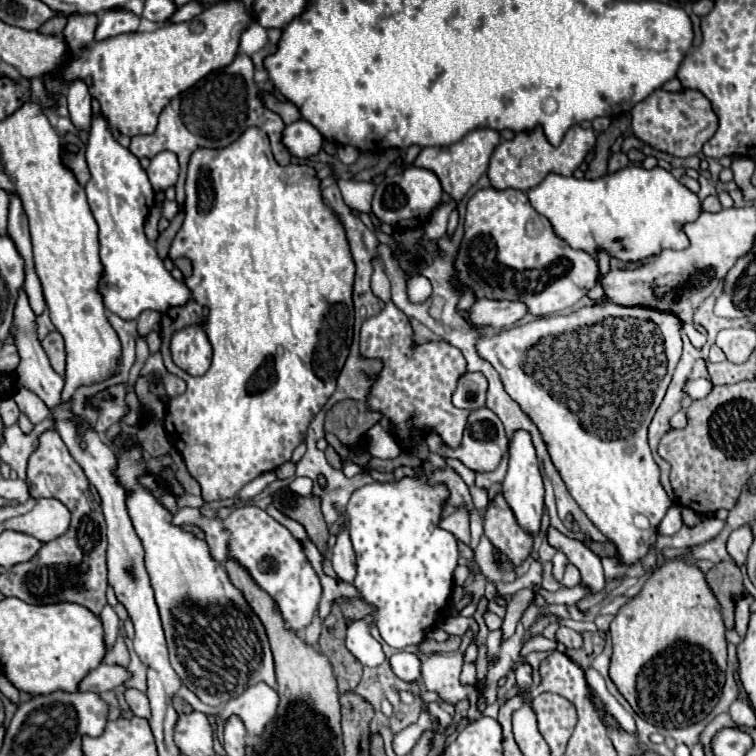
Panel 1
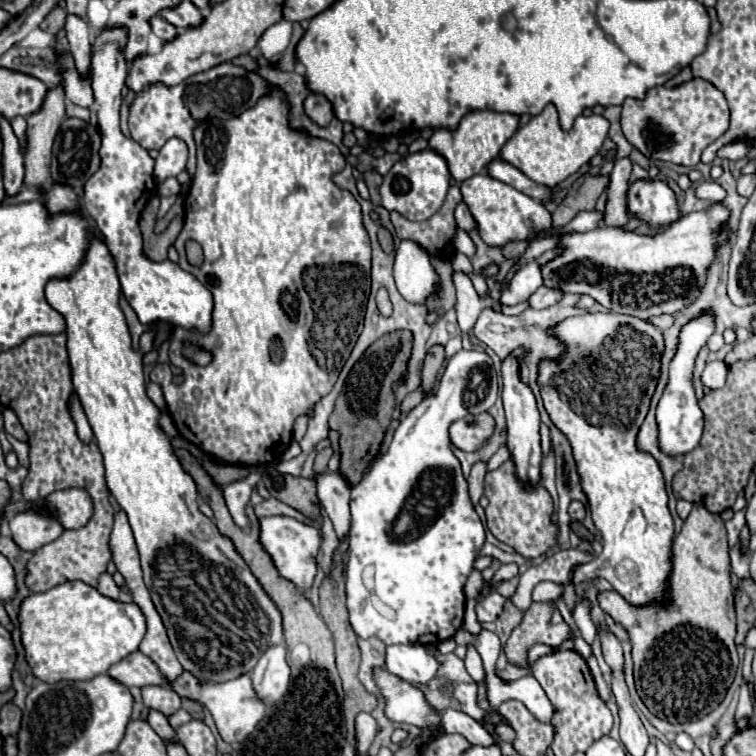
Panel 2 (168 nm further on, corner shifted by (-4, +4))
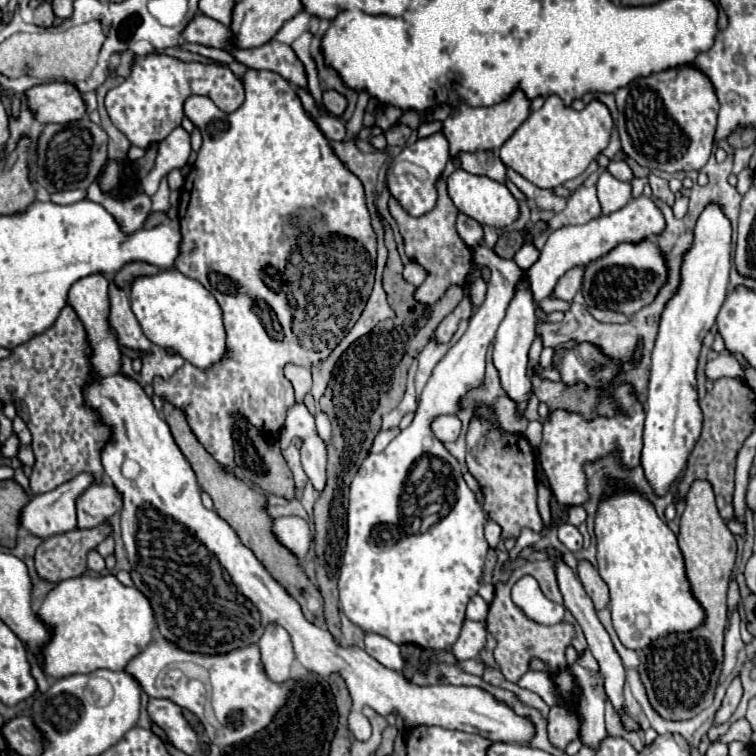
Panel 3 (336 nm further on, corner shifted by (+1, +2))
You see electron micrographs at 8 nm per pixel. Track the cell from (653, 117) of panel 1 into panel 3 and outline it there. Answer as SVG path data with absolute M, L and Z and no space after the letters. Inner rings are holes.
M679 65L637 77L617 89L617 131L623 151L639 165L667 173L699 171L711 157L719 101L705 73L695 65Z

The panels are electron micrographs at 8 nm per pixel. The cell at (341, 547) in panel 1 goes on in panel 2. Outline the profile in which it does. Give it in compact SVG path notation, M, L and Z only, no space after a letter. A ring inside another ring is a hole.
M322 473L316 477L318 499L334 523L338 539L346 539L350 533L350 485L338 473Z

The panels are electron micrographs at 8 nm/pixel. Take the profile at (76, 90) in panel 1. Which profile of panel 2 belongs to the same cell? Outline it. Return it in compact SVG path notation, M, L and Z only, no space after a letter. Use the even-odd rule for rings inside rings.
M68 15L64 29L66 29L76 71L82 79L88 79L90 77L90 27L86 21Z

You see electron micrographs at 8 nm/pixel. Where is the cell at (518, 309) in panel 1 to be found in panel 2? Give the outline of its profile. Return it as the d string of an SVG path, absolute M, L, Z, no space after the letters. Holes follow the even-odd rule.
M540 287L538 291L534 291L534 295L530 295L528 303L532 309L544 309L544 307L550 307L556 301L560 301L560 297L562 297L562 291L558 291L558 289Z

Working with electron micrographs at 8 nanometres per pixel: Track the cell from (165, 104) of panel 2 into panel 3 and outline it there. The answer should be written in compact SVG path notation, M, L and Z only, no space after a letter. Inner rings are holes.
M137 55L131 65L131 75L105 97L105 109L113 125L141 149L163 141L183 119L183 103L191 95L207 95L221 111L233 113L243 103L243 83L225 65L215 63L185 63L171 55Z

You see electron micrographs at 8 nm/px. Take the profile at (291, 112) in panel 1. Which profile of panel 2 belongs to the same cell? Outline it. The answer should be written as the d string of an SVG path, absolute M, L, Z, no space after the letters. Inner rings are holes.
M308 95L304 99L304 113L320 127L328 127L332 121L332 107L324 95Z

